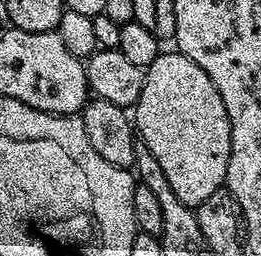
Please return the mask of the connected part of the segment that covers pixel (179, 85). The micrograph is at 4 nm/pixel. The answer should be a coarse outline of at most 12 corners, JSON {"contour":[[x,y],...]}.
{"contour":[[201,65],[145,70],[133,126],[194,209],[227,182],[231,126]]}

